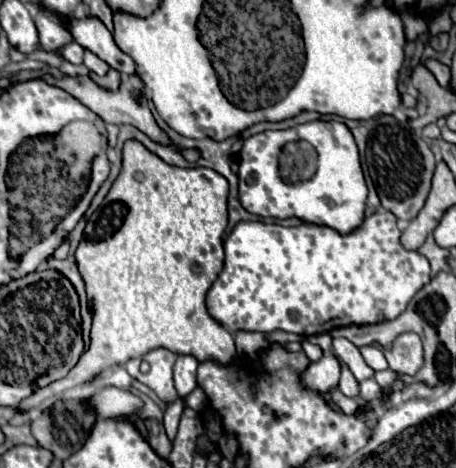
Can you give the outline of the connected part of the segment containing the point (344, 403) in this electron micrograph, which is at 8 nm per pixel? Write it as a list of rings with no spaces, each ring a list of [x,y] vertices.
[[[334,392],[334,394],[332,394],[332,400],[342,408],[344,414],[352,414],[352,412],[360,406],[358,400],[348,400],[348,398],[344,398],[340,392]]]

